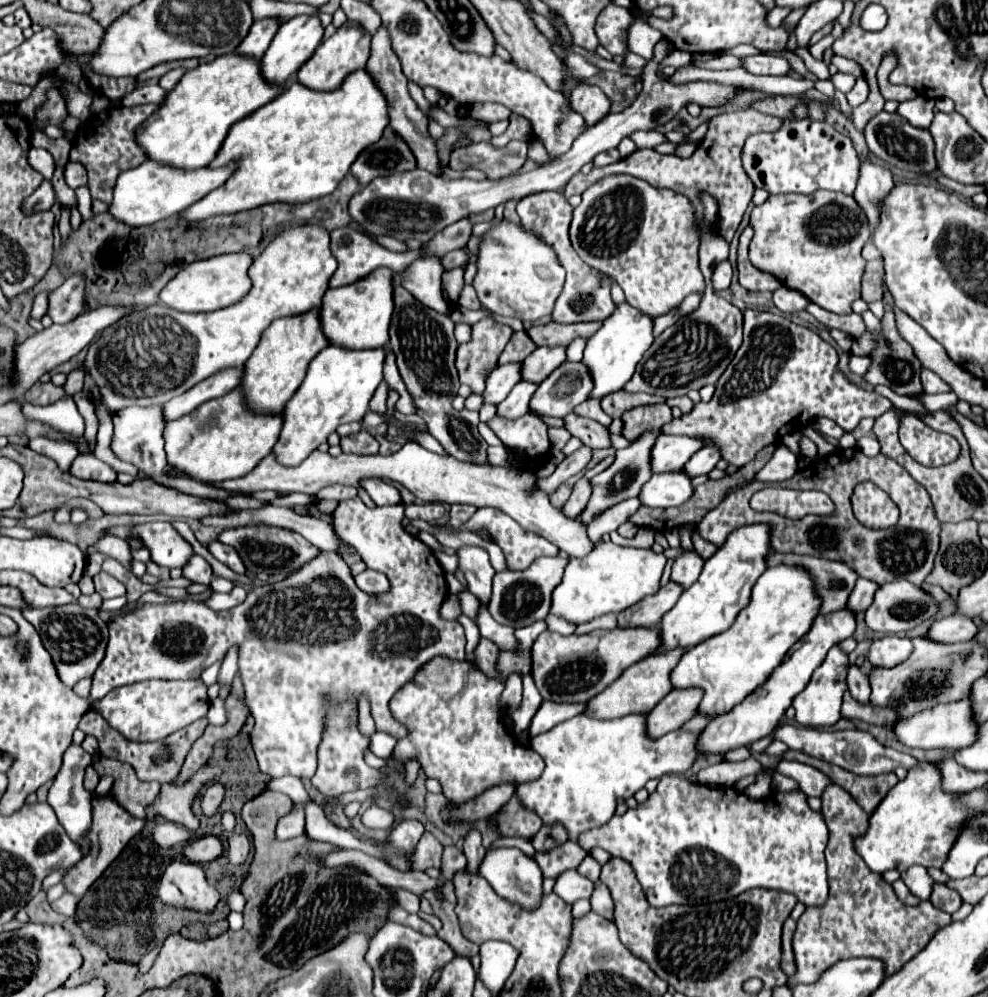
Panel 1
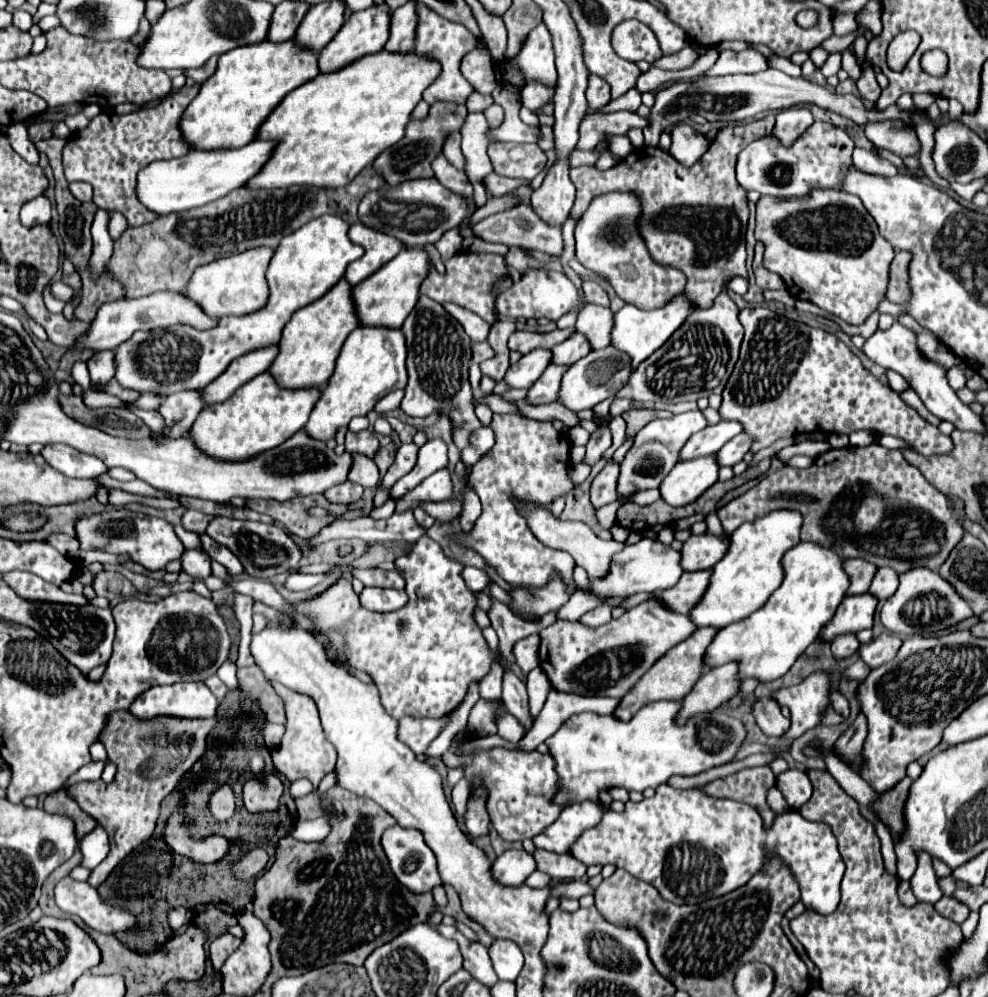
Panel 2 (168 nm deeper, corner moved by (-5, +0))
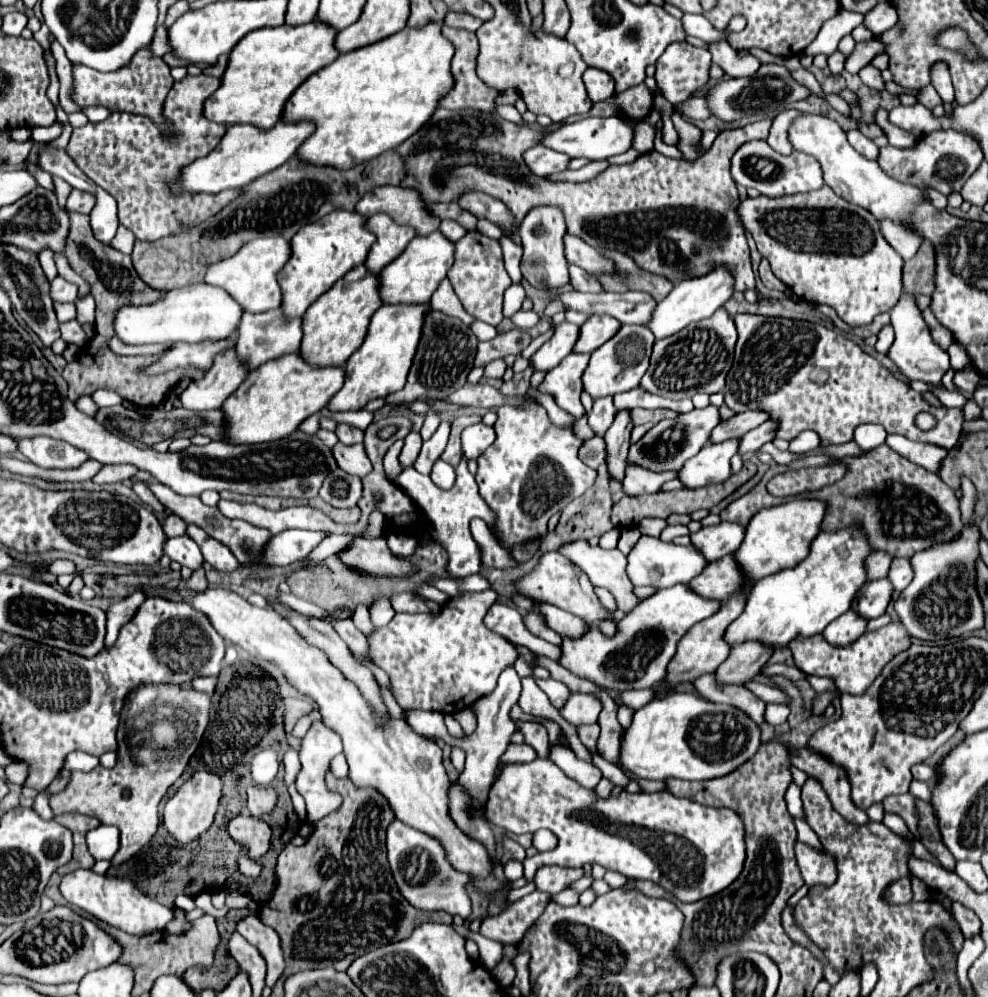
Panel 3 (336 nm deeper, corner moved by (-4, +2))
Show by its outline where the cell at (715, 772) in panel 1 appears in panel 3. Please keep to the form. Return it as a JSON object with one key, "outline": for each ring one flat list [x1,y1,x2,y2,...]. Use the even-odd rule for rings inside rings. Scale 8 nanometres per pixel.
{"outline":[[796,784,790,786,790,790,786,792,786,804,788,804,788,810,794,818,800,818,804,820,804,812,802,812,802,800,800,800,800,788]]}

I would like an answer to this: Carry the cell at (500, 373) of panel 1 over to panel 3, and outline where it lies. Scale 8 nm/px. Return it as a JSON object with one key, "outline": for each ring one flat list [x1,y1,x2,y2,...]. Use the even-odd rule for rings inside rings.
{"outline":[[570,322,558,324,554,328,552,338,548,342,544,342,540,346,540,350,532,356,534,368,542,370,542,372,556,368,560,364,560,360,572,352,572,348,578,340,578,332,580,332,580,326,576,326,576,324,570,324]]}

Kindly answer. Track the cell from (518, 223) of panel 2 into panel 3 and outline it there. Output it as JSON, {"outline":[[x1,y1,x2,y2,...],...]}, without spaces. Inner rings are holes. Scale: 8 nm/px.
{"outline":[[566,234,566,260,584,268,592,276,602,276,602,274,616,274,616,264,614,260,602,256,598,250,582,242,580,238,574,238,572,234]]}

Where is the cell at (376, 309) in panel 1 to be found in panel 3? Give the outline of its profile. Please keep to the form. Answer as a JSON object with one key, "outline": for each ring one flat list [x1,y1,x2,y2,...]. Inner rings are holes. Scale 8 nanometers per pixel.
{"outline":[[436,230,428,236,414,238,408,244,408,248,380,272,380,294,384,304,428,302,430,296,440,286,440,282,446,278,446,272,452,268,452,264,454,264,454,242,450,242,444,234]]}

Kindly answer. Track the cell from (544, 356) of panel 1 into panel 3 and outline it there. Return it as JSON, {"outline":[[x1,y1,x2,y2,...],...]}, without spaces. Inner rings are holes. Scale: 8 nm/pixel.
{"outline":[[594,314,580,326,580,338,574,346,574,352,594,352,608,338,620,330,620,322,608,314]]}

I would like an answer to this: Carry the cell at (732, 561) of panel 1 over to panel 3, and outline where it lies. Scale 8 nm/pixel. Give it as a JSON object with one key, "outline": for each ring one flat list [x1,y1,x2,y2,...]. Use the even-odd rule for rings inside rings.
{"outline":[[794,498,784,504,760,510,750,520,742,546,734,552,738,564,742,566,744,574,748,574,748,582,750,582,750,586,740,594,748,596,748,590,752,588,754,582,758,582,758,578,770,576,784,568,794,568,798,562,802,562,810,554,810,544,820,532,820,524,826,510,828,510,826,502,810,500,810,498]]}

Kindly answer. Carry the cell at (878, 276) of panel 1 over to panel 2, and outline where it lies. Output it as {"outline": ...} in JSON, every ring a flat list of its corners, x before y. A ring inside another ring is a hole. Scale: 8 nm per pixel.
{"outline":[[897,252,893,262,891,262,889,286,887,286,887,294,885,294,885,298,889,302,905,304,905,300,909,296,909,288,907,288,907,260,911,260,911,256,907,256,907,252]]}

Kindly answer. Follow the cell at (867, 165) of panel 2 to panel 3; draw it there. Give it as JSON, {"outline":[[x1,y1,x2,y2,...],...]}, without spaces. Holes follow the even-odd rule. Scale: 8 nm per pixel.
{"outline":[[848,130,846,136,848,136,850,146,852,146,856,152,860,152,862,156,866,156,866,158,870,158,870,160,876,160,876,156,878,156,878,146,876,146,870,138,866,138,864,134,860,134,858,130]]}

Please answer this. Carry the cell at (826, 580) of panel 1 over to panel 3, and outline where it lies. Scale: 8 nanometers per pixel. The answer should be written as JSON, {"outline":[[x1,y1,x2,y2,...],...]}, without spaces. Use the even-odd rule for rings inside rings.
{"outline":[[874,552,870,554,868,562,866,562,866,568,868,568,868,574,870,574,870,580,878,580,878,578,884,578,890,570,890,564,892,564,892,556,888,552]]}

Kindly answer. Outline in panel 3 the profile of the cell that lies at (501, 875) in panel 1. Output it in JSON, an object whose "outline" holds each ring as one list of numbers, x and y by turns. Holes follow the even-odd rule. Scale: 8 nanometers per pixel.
{"outline":[[510,860,510,862,504,866,504,874,506,874,506,878,508,878,510,882,512,882,512,880,522,878,522,874,524,874,522,864,520,864,520,862,516,862,516,860]]}

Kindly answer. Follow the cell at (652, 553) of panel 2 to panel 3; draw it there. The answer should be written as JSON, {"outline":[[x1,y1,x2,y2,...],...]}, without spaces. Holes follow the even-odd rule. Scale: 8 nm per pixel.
{"outline":[[642,536,634,550,628,554,628,576,634,586,656,586,670,588,682,582,690,582,706,568,706,558,696,546,676,546,672,542,662,542,658,538]]}

